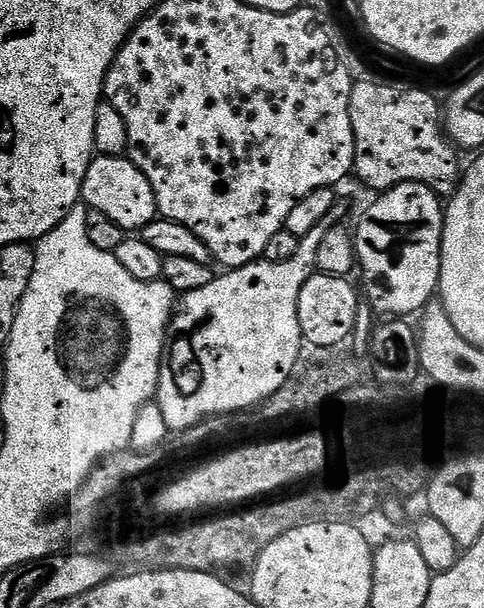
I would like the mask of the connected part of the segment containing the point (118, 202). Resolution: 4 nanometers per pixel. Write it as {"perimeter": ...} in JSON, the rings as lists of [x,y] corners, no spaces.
{"perimeter":[[[93,156],[90,167],[86,171],[82,201],[88,209],[102,211],[102,215],[114,219],[126,231],[145,229],[150,222],[157,220],[156,196],[154,187],[150,187],[150,179],[142,175],[142,171],[127,156],[106,157]]]}

